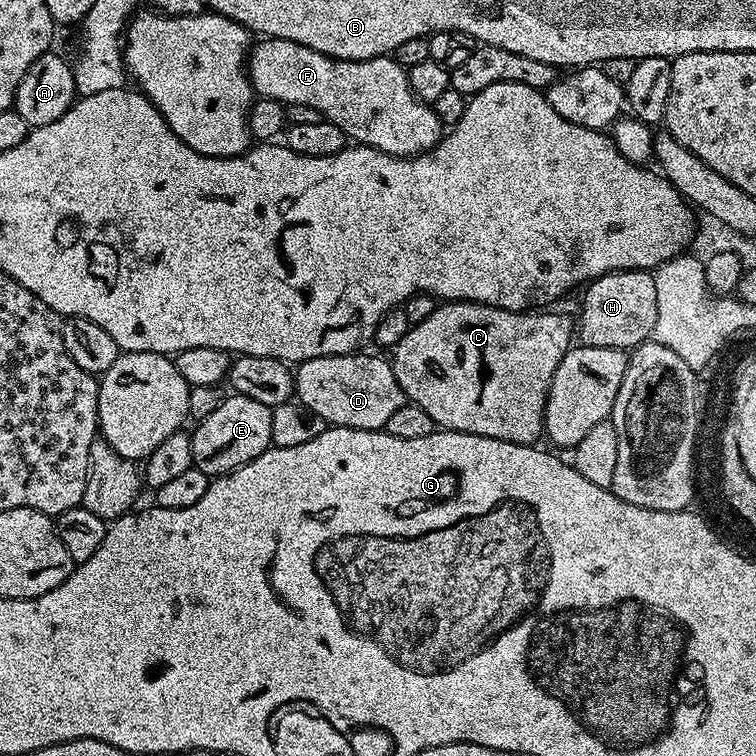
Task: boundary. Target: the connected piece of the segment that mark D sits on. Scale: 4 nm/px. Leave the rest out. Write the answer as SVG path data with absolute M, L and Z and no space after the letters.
M367 351L353 352L351 356L319 356L299 361L295 369L295 399L305 404L314 414L322 414L329 426L338 428L361 428L367 432L387 429L394 410L406 403L402 386L398 386L398 378L394 378L391 359L380 356L367 356Z

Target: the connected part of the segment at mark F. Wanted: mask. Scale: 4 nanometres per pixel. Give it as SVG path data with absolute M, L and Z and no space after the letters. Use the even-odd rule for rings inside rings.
M260 38L251 45L247 70L248 80L252 83L253 93L257 97L267 98L269 100L277 100L282 105L297 104L298 106L314 106L314 110L318 110L318 114L323 119L329 120L334 126L338 126L344 131L345 137L349 141L356 144L364 144L368 148L374 150L382 150L386 154L391 156L418 156L422 152L431 152L436 144L439 142L442 135L442 125L440 120L434 114L434 110L431 106L424 103L410 90L410 84L408 82L408 74L405 68L399 64L399 62L392 56L379 56L378 58L370 58L369 60L335 60L333 56L327 56L326 54L318 54L318 50L310 50L306 46L302 46L298 42L290 42L289 40L274 40L271 38Z

